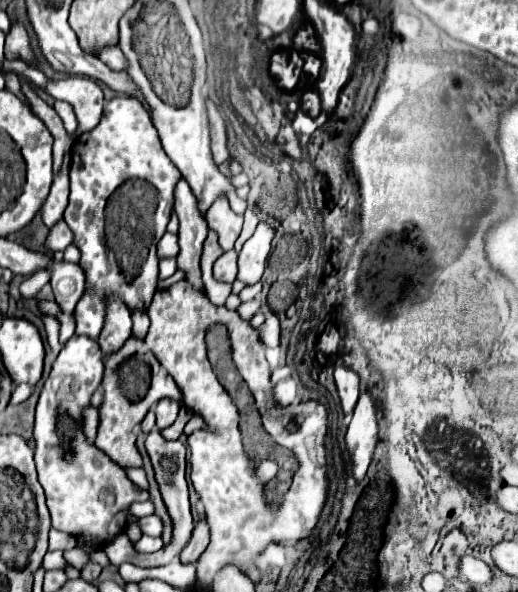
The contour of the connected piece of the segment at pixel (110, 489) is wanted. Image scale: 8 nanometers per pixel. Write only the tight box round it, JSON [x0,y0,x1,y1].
[34,336,148,544]

